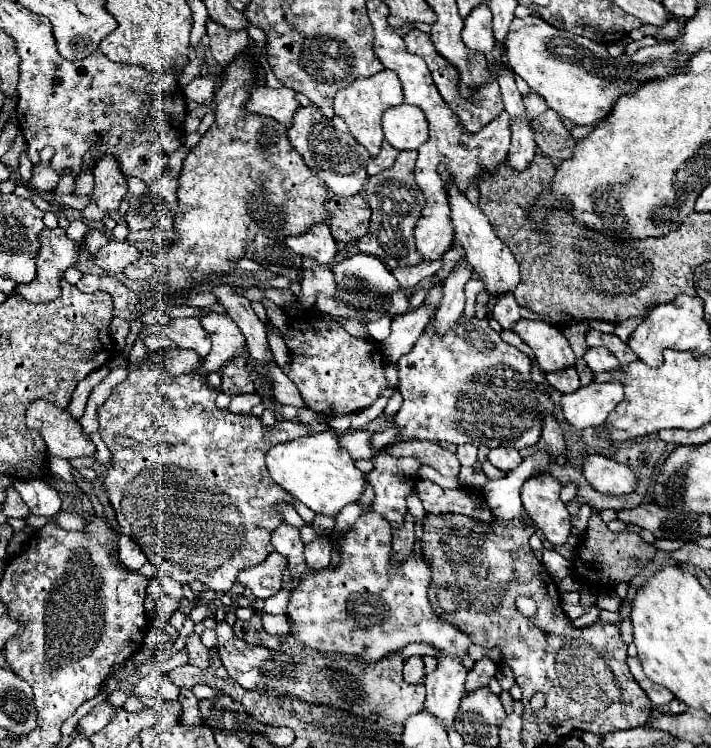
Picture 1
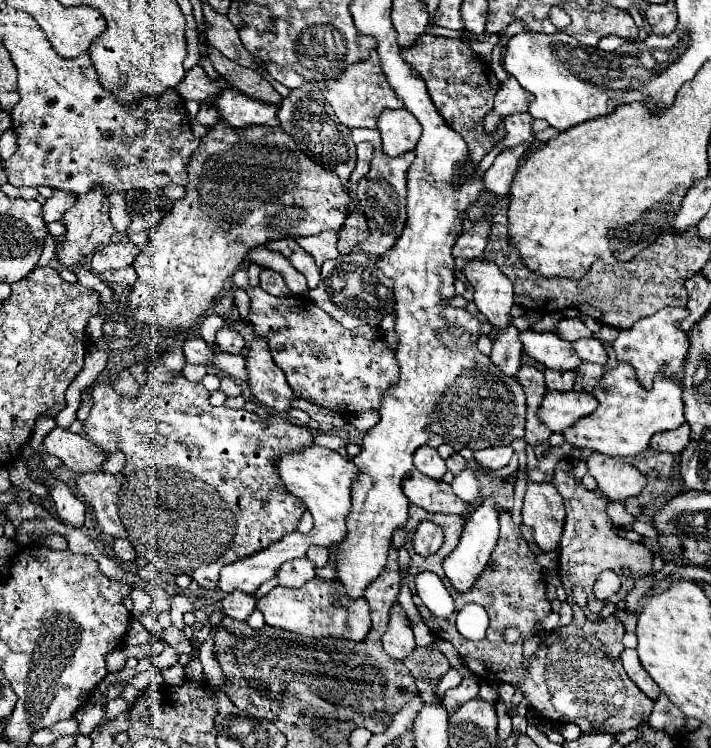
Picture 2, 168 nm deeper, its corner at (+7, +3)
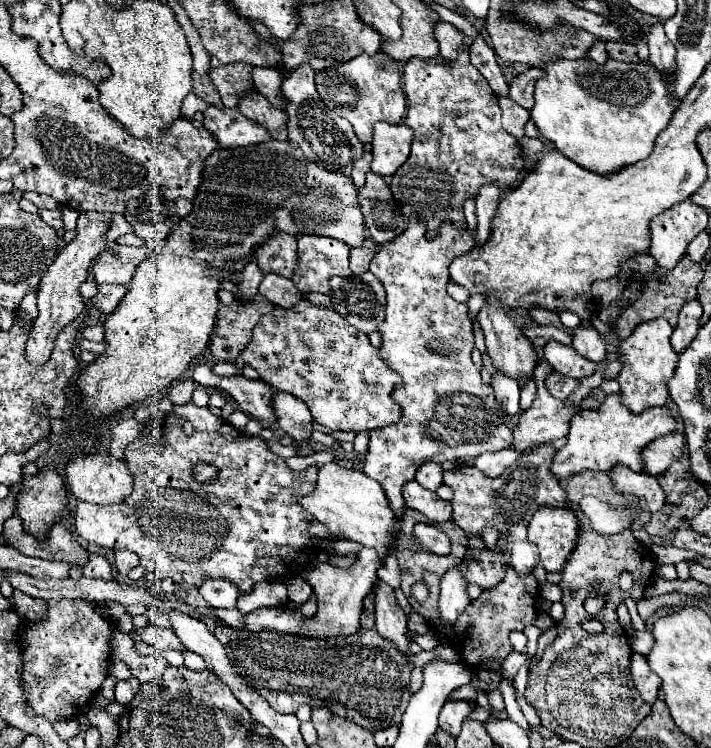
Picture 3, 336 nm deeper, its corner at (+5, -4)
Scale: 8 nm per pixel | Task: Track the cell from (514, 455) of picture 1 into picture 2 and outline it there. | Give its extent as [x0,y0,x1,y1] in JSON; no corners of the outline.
[473,445,513,469]

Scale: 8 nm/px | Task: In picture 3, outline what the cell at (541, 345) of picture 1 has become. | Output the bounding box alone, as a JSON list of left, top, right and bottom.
[543,340,595,380]

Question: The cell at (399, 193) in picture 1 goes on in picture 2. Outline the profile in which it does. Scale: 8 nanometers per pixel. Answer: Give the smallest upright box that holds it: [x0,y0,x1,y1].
[357,149,415,257]

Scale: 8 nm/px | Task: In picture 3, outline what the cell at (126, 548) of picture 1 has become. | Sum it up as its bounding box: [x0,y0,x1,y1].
[115,550,139,576]

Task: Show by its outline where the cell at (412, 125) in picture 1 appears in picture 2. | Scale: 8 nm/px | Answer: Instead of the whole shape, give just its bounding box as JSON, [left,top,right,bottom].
[377,109,421,157]

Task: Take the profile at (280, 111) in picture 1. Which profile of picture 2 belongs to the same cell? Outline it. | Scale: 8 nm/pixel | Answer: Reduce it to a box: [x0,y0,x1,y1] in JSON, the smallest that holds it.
[215,87,279,129]

